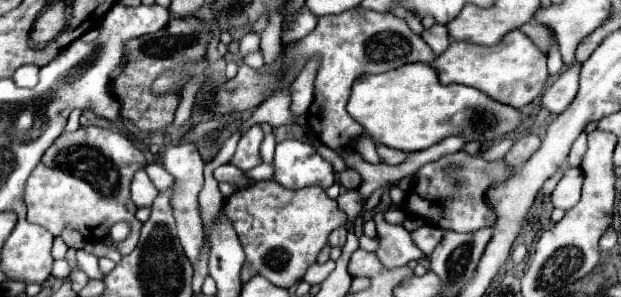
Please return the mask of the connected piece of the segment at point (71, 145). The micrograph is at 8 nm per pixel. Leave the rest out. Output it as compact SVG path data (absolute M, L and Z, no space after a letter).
M90 125L90 127L80 127L78 131L74 131L74 133L62 133L56 141L54 141L54 145L42 155L42 161L36 165L36 169L32 171L32 175L28 177L28 183L26 183L26 191L24 191L24 203L26 203L26 207L28 207L28 221L30 223L36 223L36 225L42 225L42 227L46 227L52 235L60 235L60 231L64 229L64 225L72 225L74 229L78 229L80 233L82 233L82 237L84 237L84 241L86 241L86 234L90 235L96 241L102 241L102 233L106 233L106 237L108 237L108 231L110 231L110 227L114 225L114 223L118 223L118 221L128 221L130 223L130 227L132 227L132 231L130 233L140 233L140 227L142 227L142 223L140 221L136 221L136 217L134 217L134 213L136 213L136 205L130 201L130 181L132 181L132 177L134 177L134 173L138 171L138 169L142 169L146 165L146 157L144 157L144 153L140 151L140 149L136 149L134 145L132 145L132 141L128 139L128 137L124 137L122 133L118 133L118 131L112 131L112 129L102 129L102 127L94 127L94 125Z

